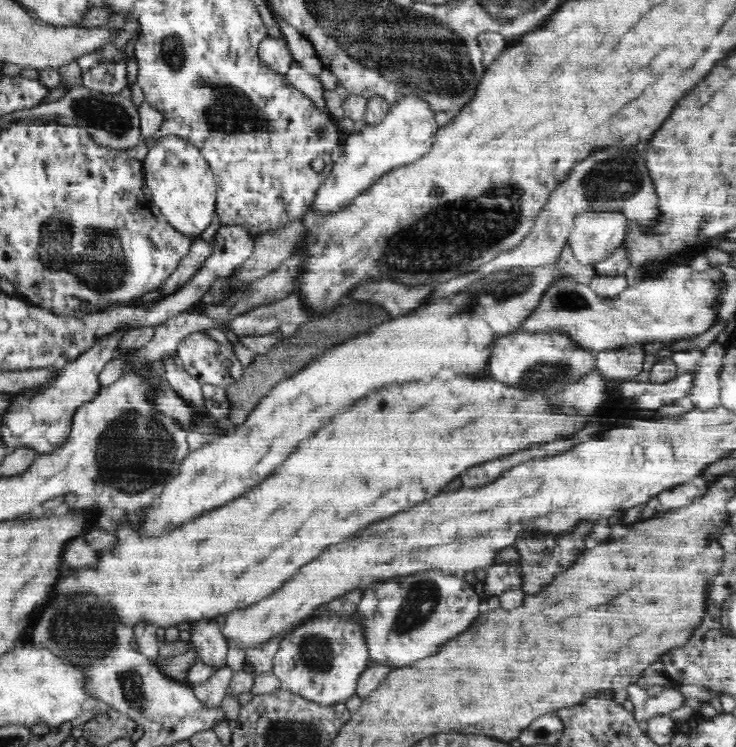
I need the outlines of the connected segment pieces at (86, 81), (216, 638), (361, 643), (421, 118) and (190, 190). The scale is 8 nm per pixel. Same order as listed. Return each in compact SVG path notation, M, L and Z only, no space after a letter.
M96 62L81 74L82 86L106 95L119 94L128 90L128 66L120 62Z
M215 620L195 621L191 626L191 641L195 643L196 652L198 652L199 659L204 663L216 667L216 670L226 665L227 650L229 646L224 640L224 635Z
M318 614L282 637L273 672L284 689L321 706L346 703L355 695L359 676L370 666L360 614Z
M418 96L402 97L394 105L389 105L388 112L378 124L367 124L358 133L348 136L341 157L333 163L333 169L316 191L316 198L312 200L308 212L335 213L348 206L352 199L372 186L383 174L422 158L434 144L439 127L435 112L428 102Z
M164 136L149 147L148 153L143 160L143 169L145 172L146 188L152 194L151 200L158 206L160 212L164 215L166 223L180 231L180 234L197 236L211 226L216 217L216 199L217 190L214 173L203 157L201 150L198 150L187 139L179 136Z

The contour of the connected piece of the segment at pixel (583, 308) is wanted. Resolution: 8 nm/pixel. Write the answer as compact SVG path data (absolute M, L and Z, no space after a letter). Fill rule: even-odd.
M562 252L559 256L559 266L567 270L571 277L560 277L543 297L534 313L519 326L520 331L559 330L565 332L573 342L578 342L583 350L591 350L597 353L607 350L619 349L622 346L644 345L647 342L662 342L672 344L674 340L684 340L690 336L700 336L702 332L710 330L710 326L716 324L718 318L718 306L714 304L714 288L712 288L712 272L706 269L694 271L689 264L674 264L672 268L662 267L662 272L656 274L652 280L639 279L636 285L626 287L618 297L611 299L600 298L589 285L584 284L584 265L568 262L568 256Z

